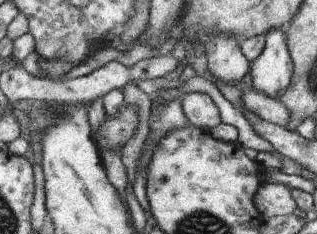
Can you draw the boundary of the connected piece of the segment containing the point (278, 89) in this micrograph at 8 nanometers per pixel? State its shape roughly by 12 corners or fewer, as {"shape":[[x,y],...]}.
{"shape":[[283,28],[248,65],[252,88],[279,101],[292,79]]}

